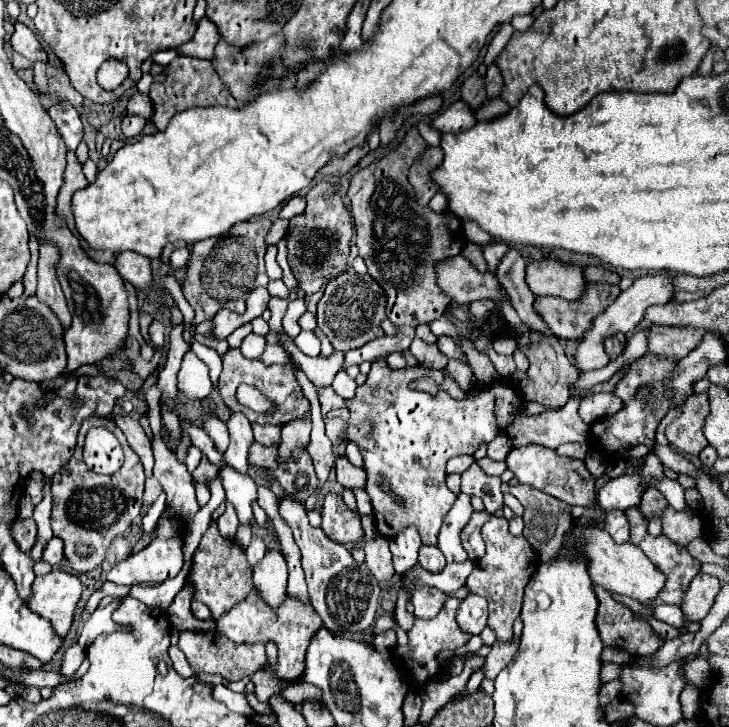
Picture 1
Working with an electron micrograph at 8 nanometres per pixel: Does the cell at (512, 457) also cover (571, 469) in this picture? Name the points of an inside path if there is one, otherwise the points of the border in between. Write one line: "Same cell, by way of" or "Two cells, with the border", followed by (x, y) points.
Same cell, by way of (541, 468)

